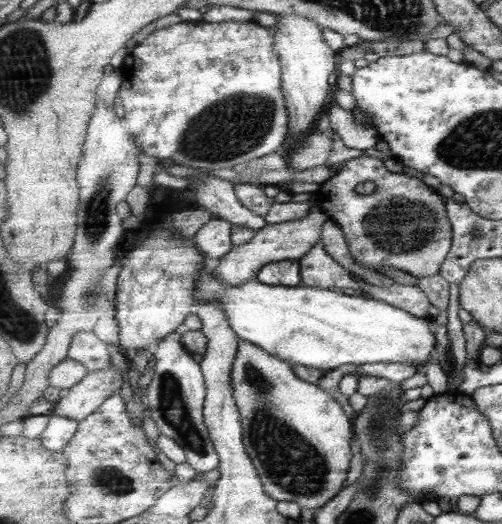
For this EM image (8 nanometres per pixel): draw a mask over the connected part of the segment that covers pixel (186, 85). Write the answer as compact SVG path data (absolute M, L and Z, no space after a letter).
M200 20L198 23L179 23L161 30L152 32L142 43L134 47L128 54L125 65L121 72L123 84L120 90L121 104L124 106L124 119L131 130L131 136L141 147L144 154L155 157L159 162L172 160L175 164L183 165L193 169L220 170L232 169L238 164L246 164L255 161L271 152L279 152L285 138L289 134L289 109L286 105L285 92L283 91L283 70L281 59L278 58L274 38L274 29L260 26L253 20L240 20L224 23L209 24Z

